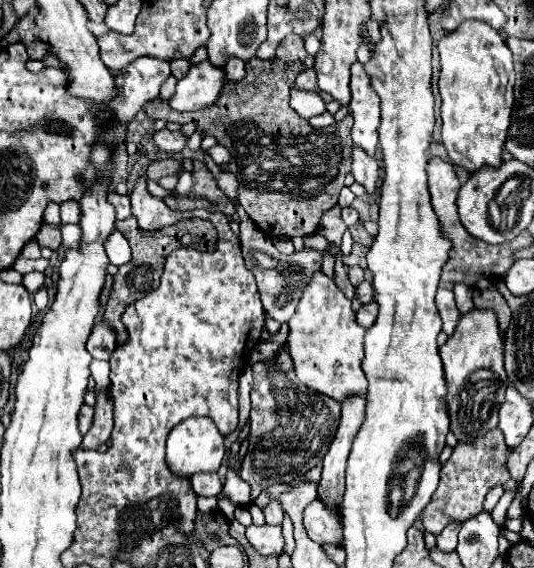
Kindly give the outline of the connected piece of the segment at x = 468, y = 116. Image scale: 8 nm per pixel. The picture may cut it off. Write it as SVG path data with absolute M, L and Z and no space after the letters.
M467 20L455 32L441 38L439 54L439 94L443 98L441 138L449 160L467 172L475 172L483 166L499 166L511 124L515 84L513 58L505 40L497 30L485 26L485 22Z

